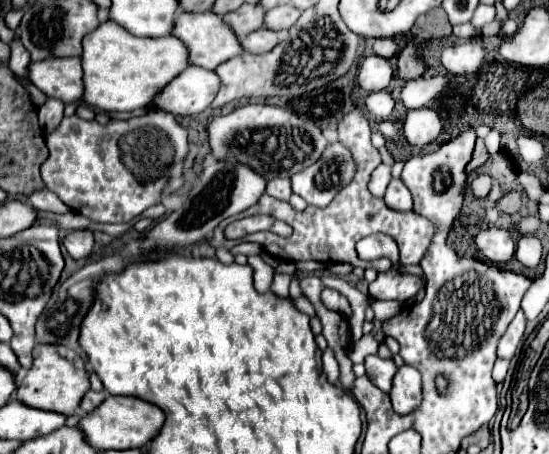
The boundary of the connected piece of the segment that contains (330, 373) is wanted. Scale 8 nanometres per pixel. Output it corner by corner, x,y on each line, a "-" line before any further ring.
325,349
323,351
323,373
327,375
327,379
331,383
337,383
339,381
339,365
335,361
335,355
331,349

